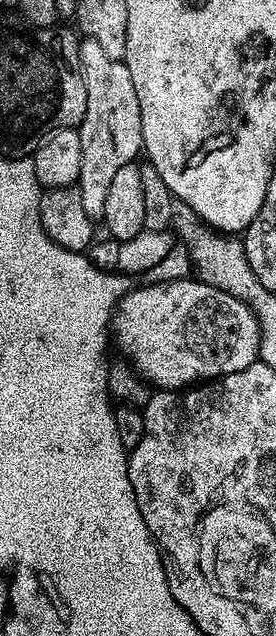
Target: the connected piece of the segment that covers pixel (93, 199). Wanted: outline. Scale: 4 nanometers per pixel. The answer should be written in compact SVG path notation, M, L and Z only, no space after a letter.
M88 38L79 42L78 56L84 89L88 93L88 109L77 128L80 137L80 177L76 186L88 217L98 221L103 218L104 200L108 198L116 169L135 162L143 150L140 101L136 97L136 85L132 85L132 73L128 73L123 60L108 57L96 41Z

